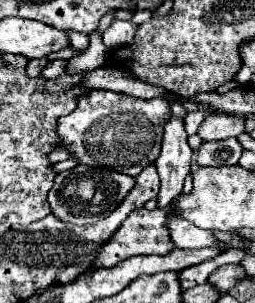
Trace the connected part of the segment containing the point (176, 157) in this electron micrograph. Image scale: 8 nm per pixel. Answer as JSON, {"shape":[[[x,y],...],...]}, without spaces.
{"shape":[[[170,116],[170,120],[164,124],[162,152],[156,160],[156,170],[160,174],[158,208],[170,206],[182,194],[184,178],[190,174],[190,160],[192,150],[188,146],[184,120],[178,116]]]}

